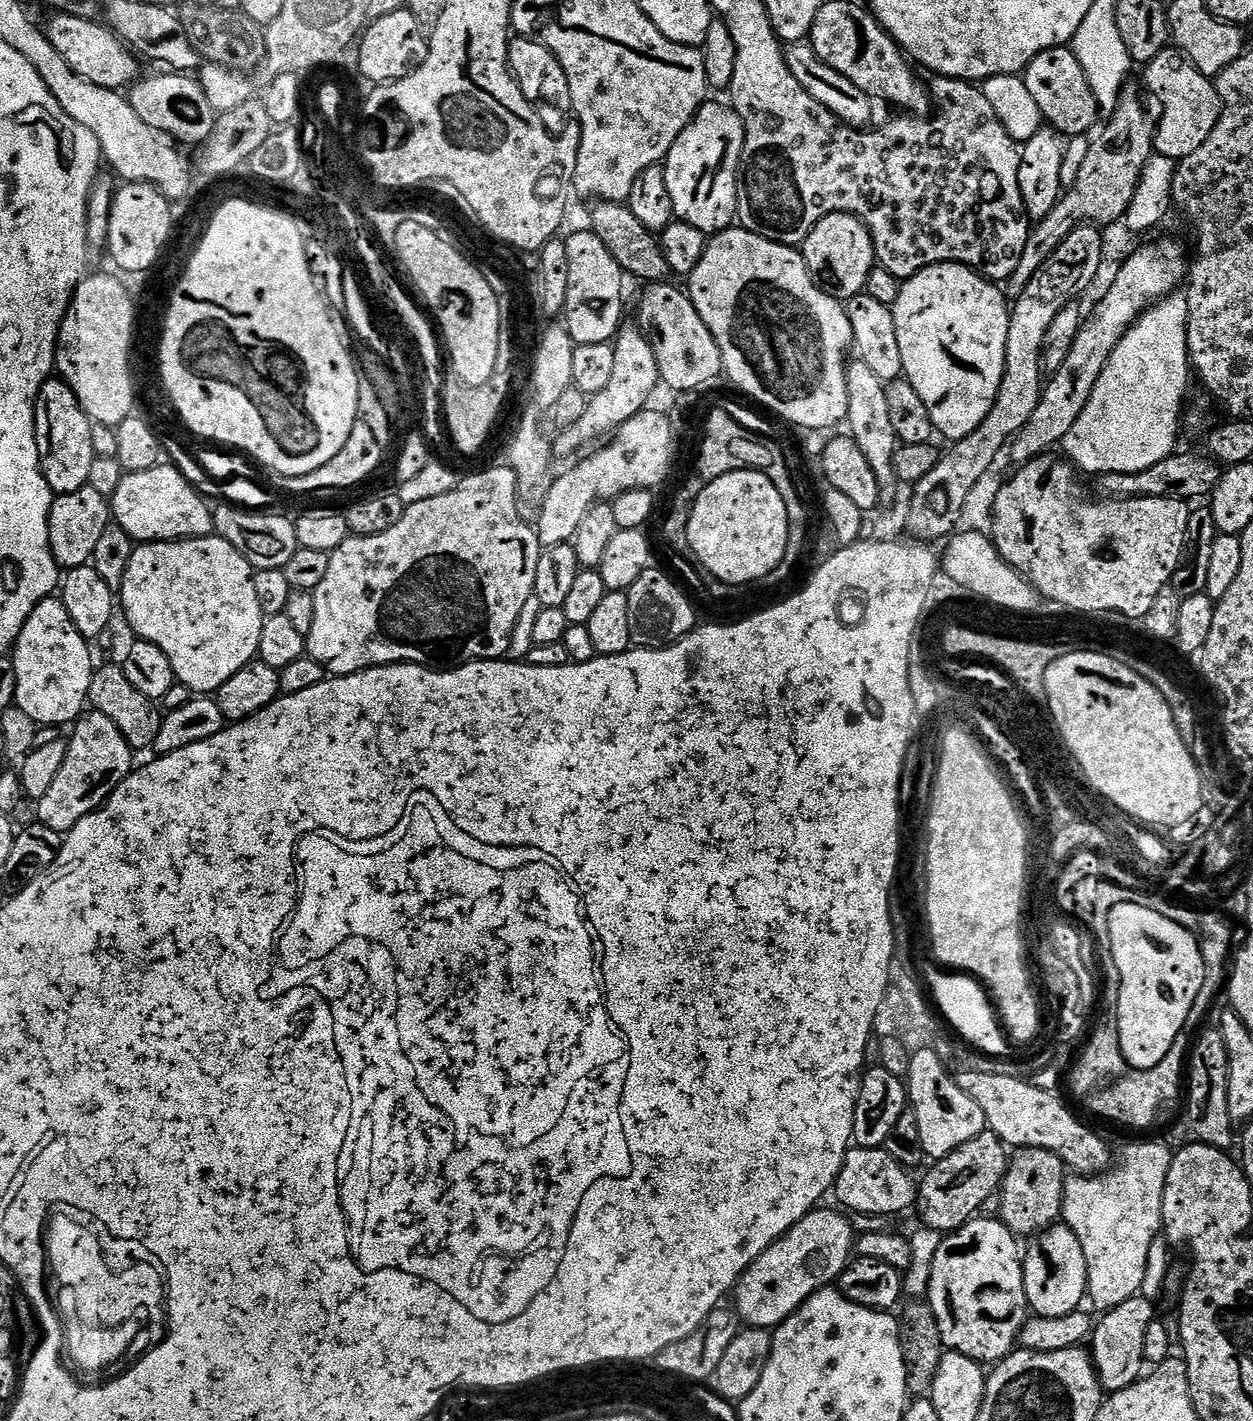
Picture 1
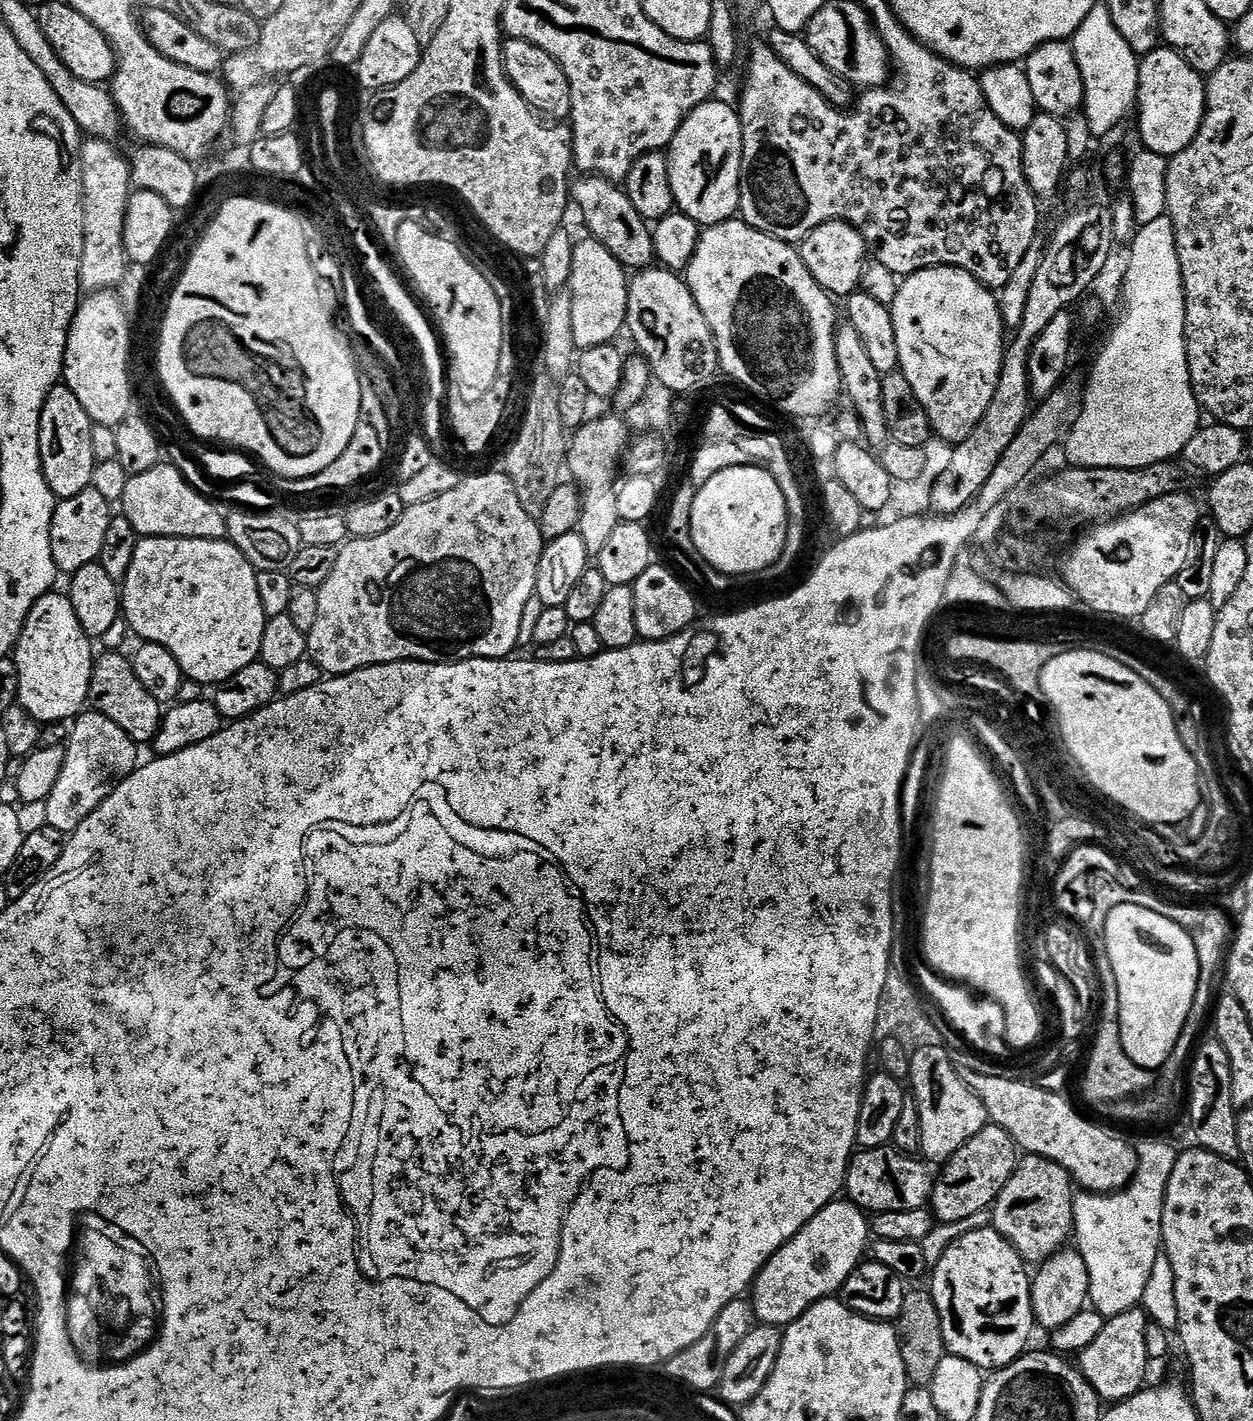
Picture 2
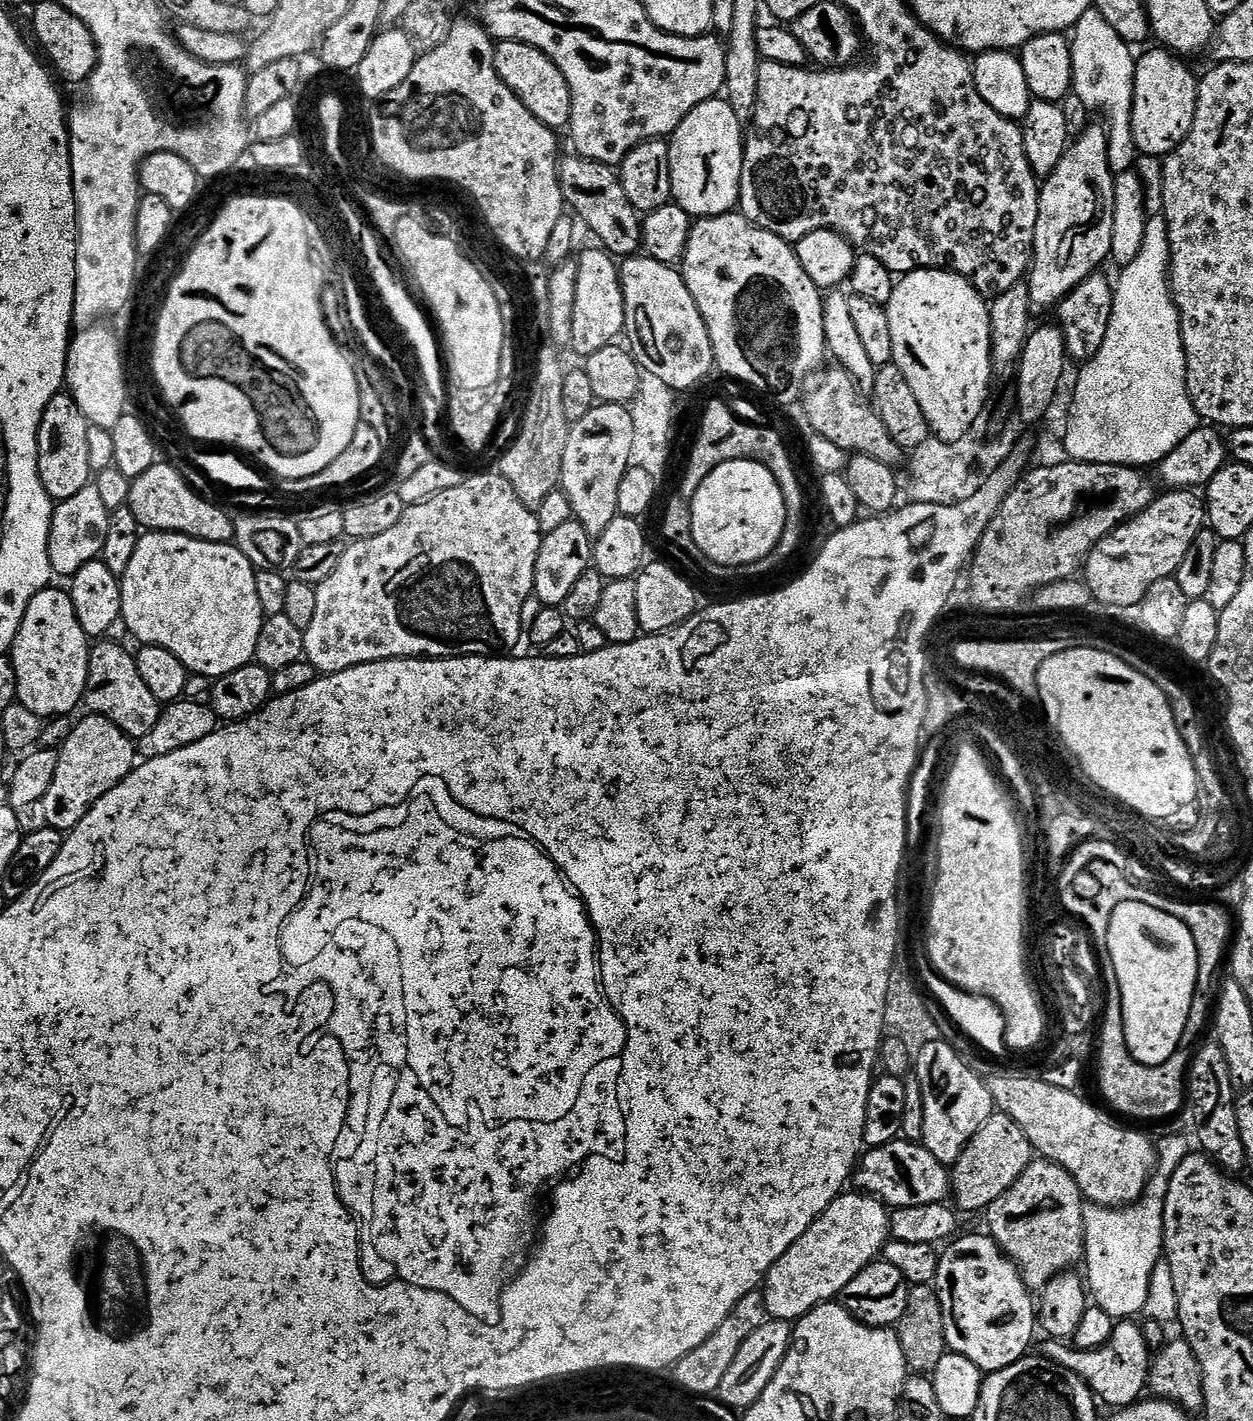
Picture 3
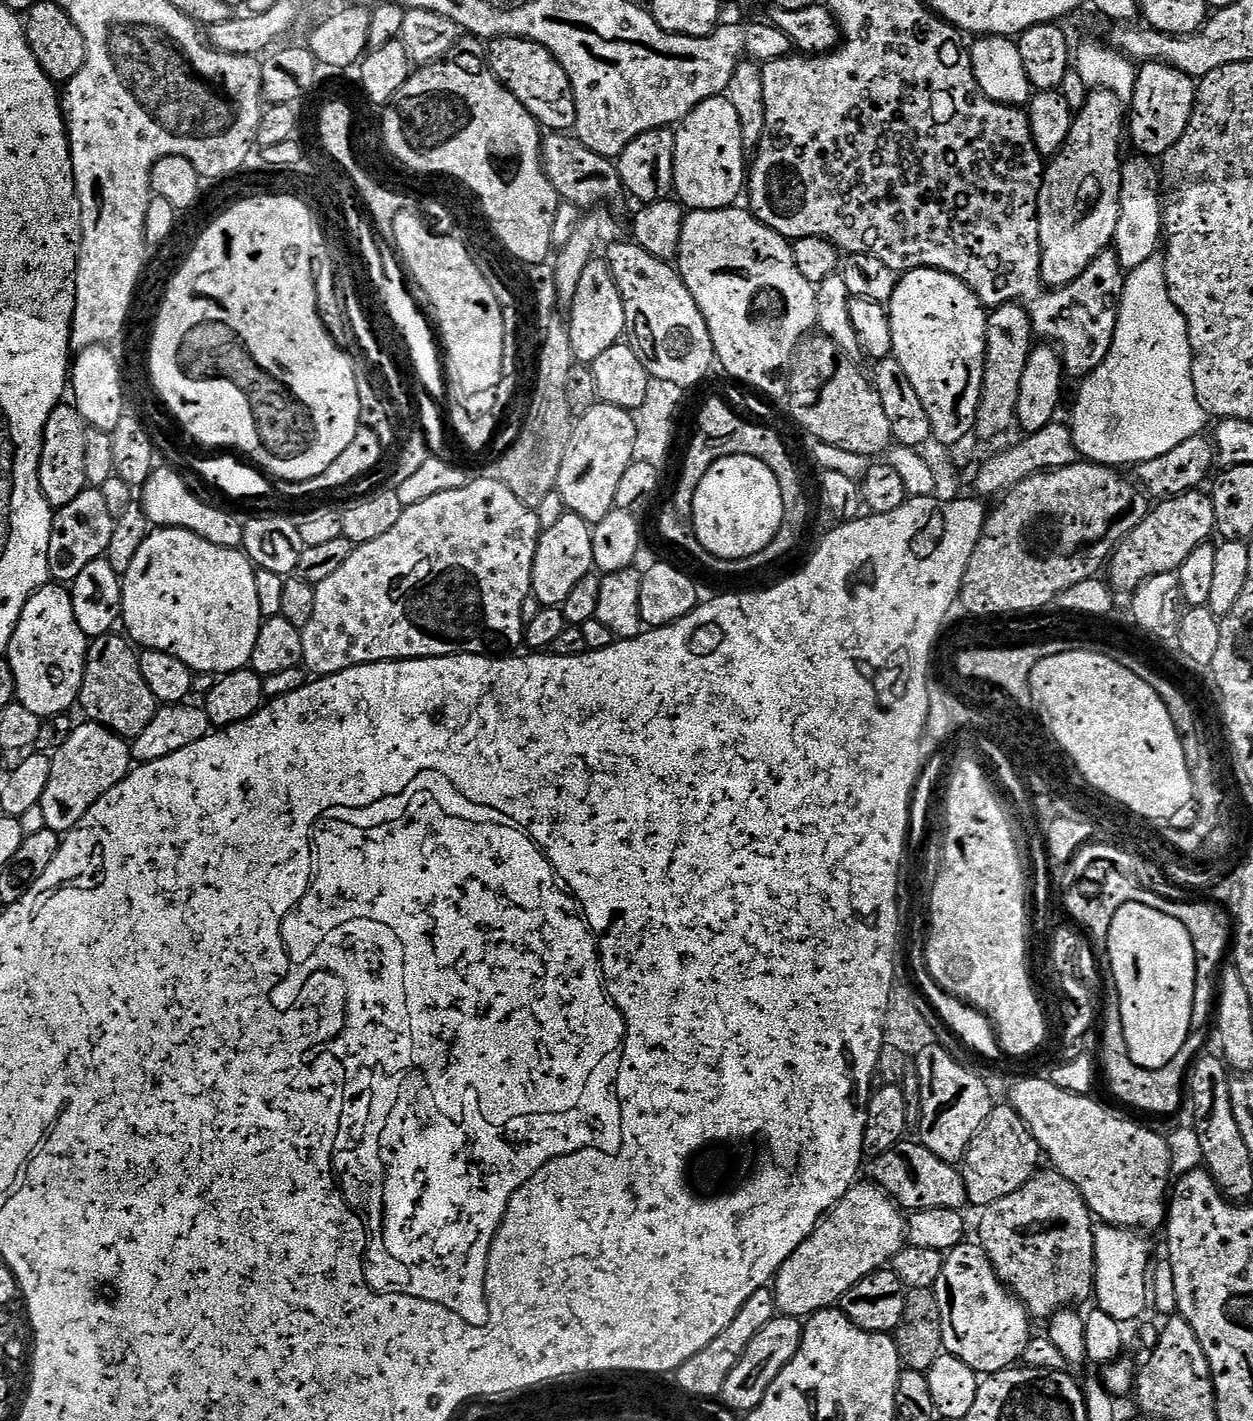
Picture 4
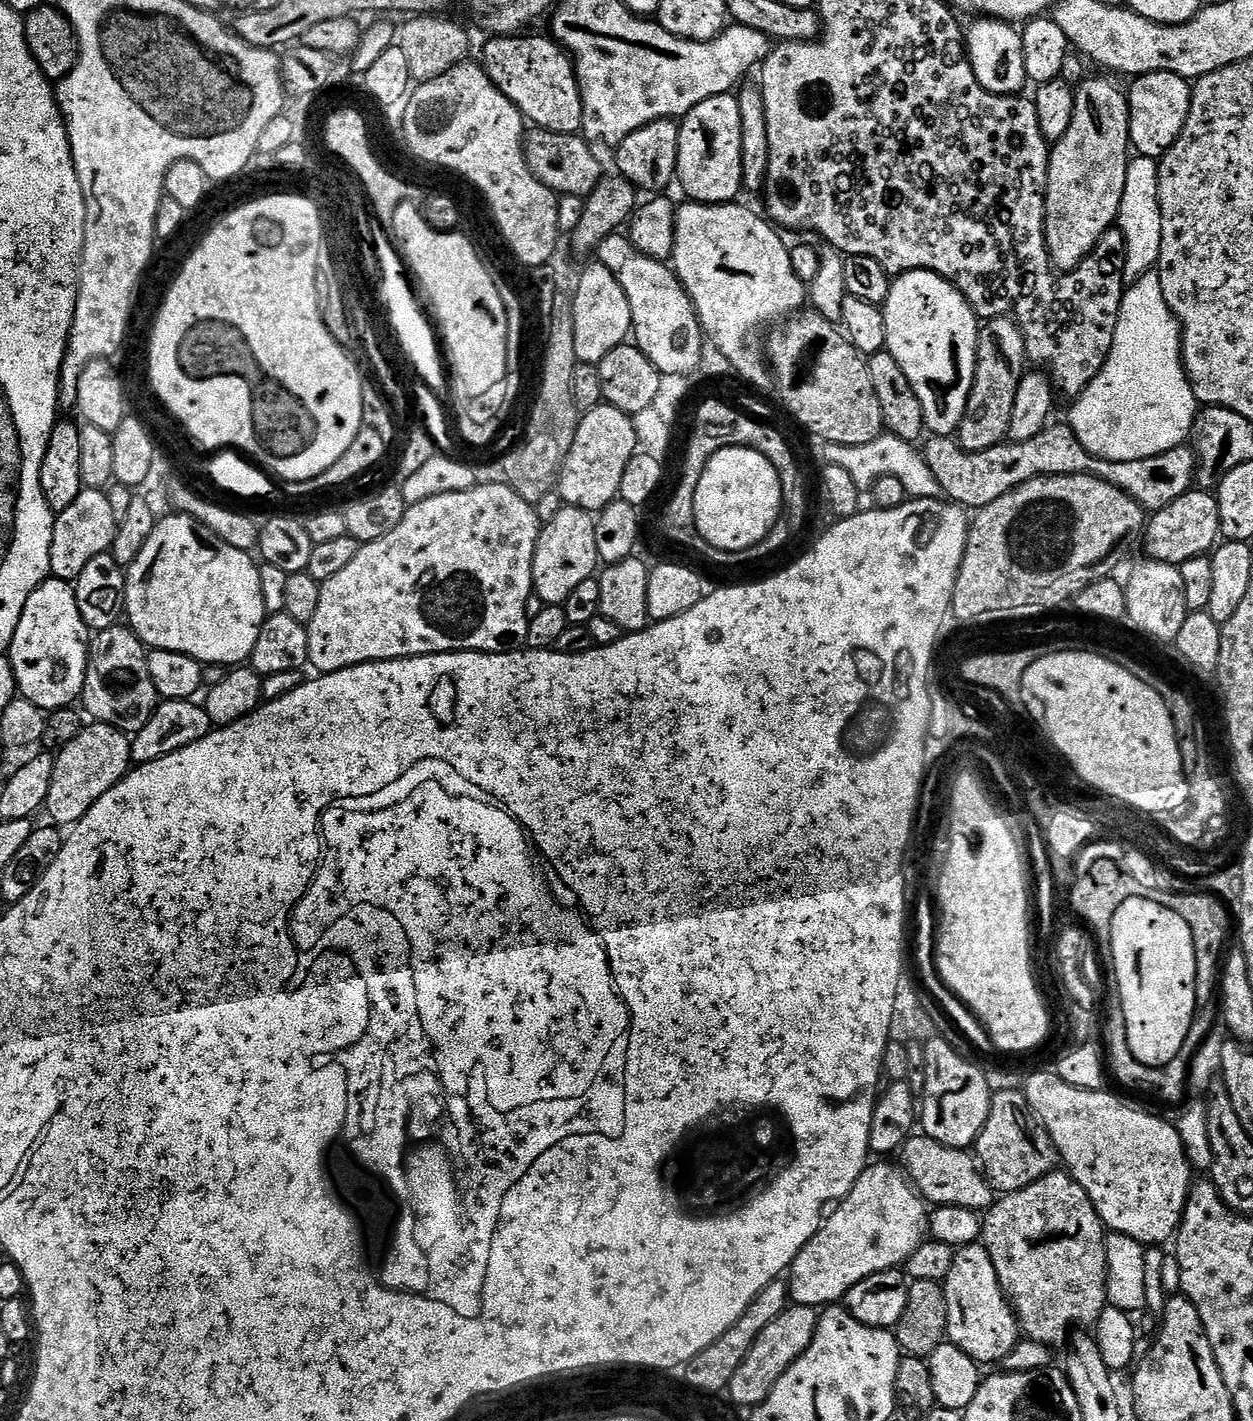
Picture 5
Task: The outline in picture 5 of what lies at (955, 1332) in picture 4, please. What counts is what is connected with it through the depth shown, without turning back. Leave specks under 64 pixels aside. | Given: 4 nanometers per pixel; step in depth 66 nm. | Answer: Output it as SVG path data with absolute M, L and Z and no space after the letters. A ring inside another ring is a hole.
M983 1243L961 1247L954 1258L954 1266L950 1266L950 1274L942 1283L946 1294L947 1339L977 1364L999 1365L1006 1354L1014 1350L1022 1333L1016 1314L998 1282L994 1262L990 1262L990 1254L984 1249Z

